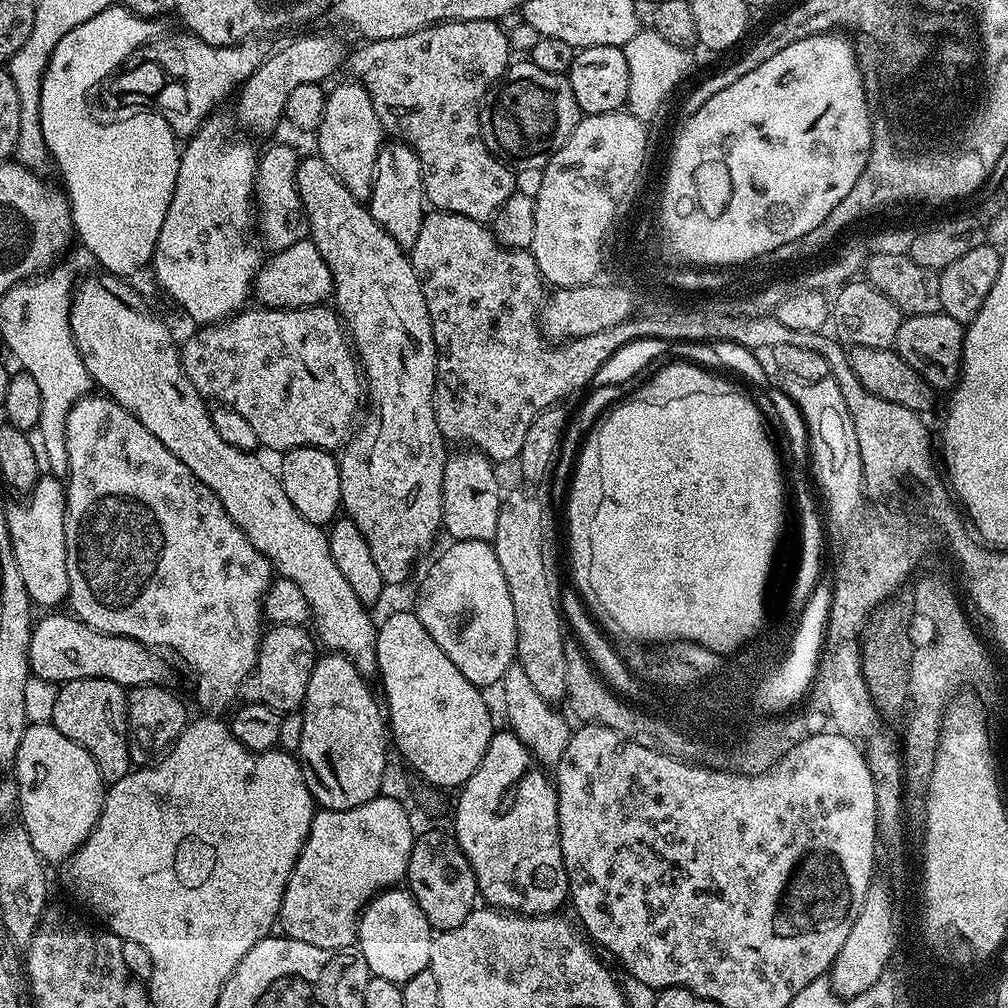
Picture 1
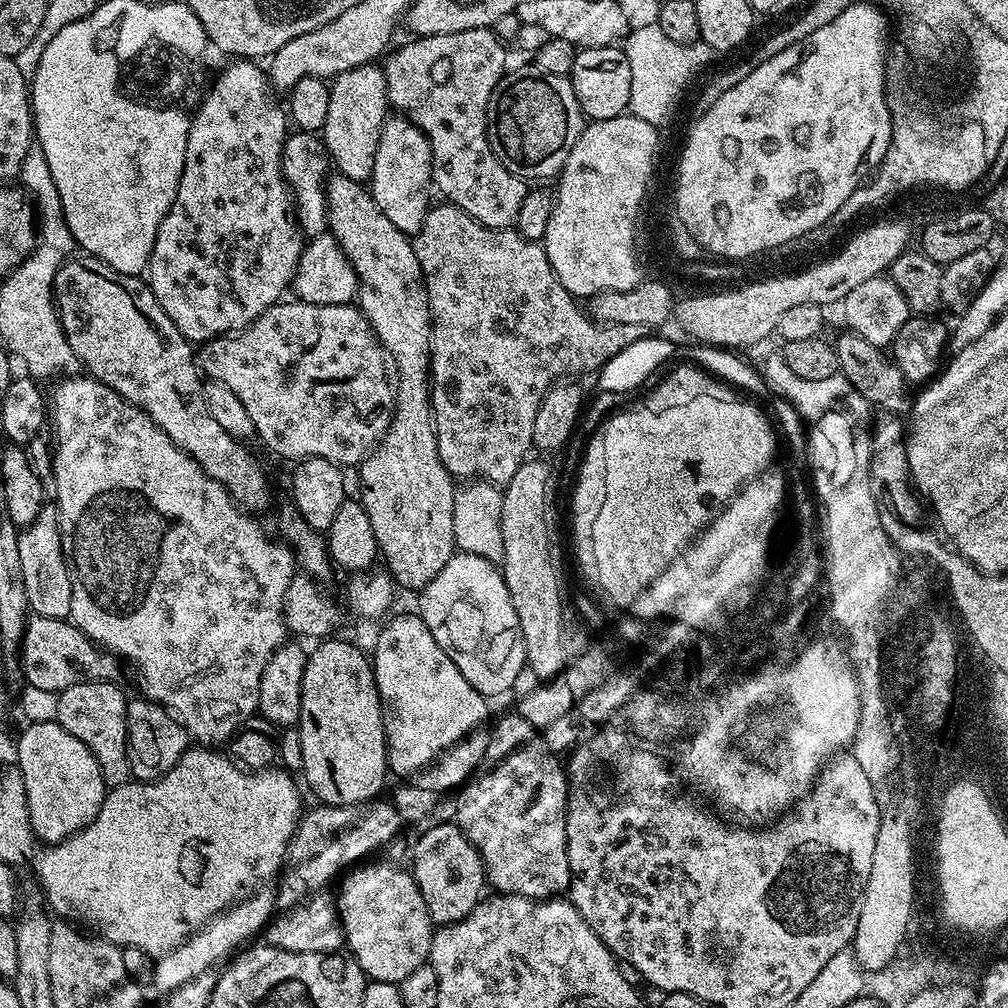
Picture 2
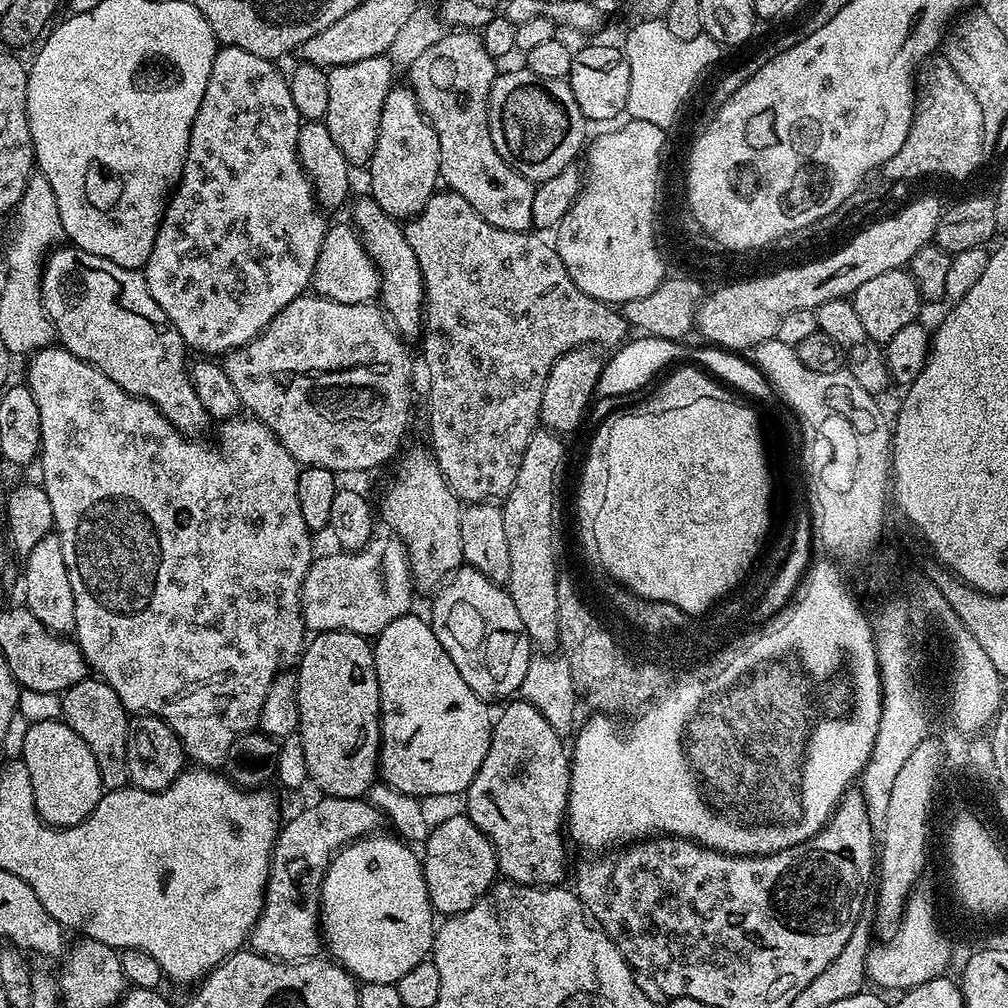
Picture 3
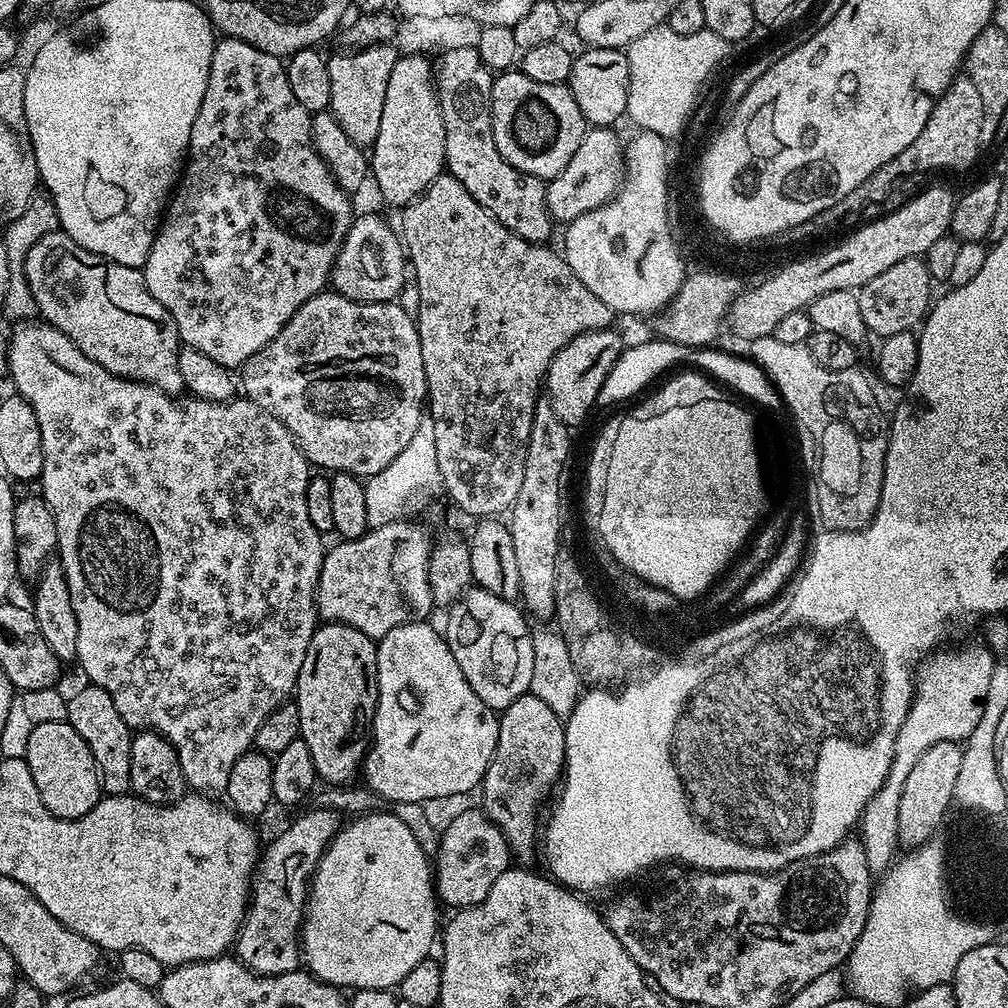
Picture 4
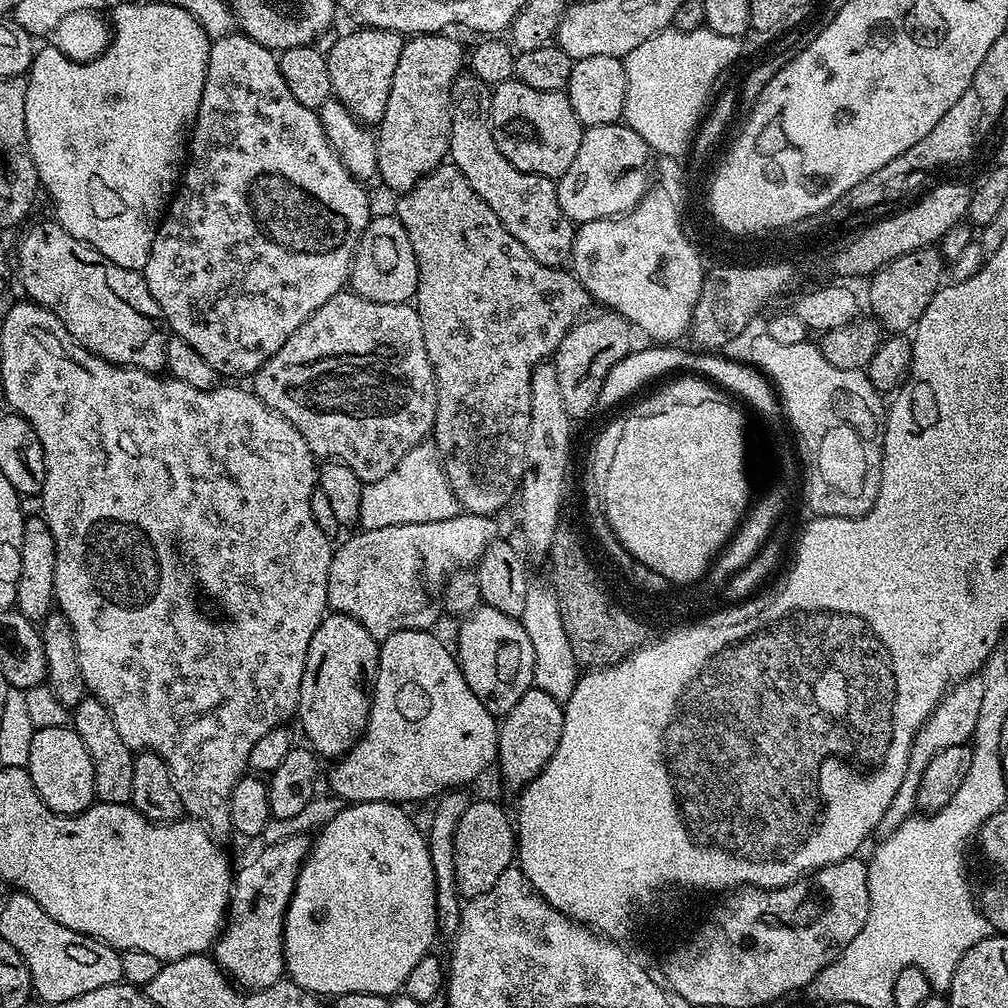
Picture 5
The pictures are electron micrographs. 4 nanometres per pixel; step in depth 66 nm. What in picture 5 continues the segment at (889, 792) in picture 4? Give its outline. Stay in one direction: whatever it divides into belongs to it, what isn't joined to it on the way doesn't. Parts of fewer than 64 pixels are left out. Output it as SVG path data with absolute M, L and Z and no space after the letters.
M978 676L968 677L957 681L943 699L940 700L934 711L929 713L927 720L916 732L915 740L911 746L910 758L907 760L906 772L903 774L902 783L894 796L894 801L887 807L886 814L880 820L879 829L883 833L897 829L909 816L913 815L916 808L918 786L921 784L922 774L930 759L937 752L956 745L967 743L977 728L978 711L982 706L982 682Z

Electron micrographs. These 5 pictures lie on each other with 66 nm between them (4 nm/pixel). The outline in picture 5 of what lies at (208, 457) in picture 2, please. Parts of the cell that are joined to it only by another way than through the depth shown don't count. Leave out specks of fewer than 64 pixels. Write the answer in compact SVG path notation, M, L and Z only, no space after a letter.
M36 224L20 240L16 248L16 272L20 275L20 284L29 301L48 308L66 326L77 344L90 350L95 356L108 360L112 364L122 364L125 368L141 368L157 374L165 371L168 359L166 346L170 339L168 319L164 311L154 302L146 286L143 275L122 266L114 266L104 255L74 238L61 224Z

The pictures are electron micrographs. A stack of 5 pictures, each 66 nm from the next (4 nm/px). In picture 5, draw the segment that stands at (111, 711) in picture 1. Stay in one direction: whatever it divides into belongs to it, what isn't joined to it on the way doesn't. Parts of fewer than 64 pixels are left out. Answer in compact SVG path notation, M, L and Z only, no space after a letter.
M86 698L71 709L70 724L76 729L78 738L82 738L82 746L86 746L94 762L96 800L101 804L131 804L134 794L134 753L126 746L126 742L122 742L114 726L114 718L110 718L110 710L106 710L100 700Z

